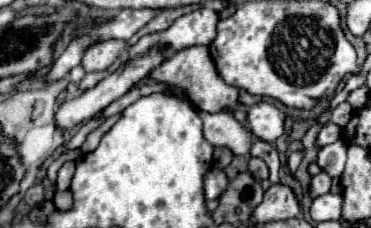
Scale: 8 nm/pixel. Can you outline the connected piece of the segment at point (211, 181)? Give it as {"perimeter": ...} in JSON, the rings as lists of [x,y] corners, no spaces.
{"perimeter":[[[212,168],[206,176],[204,176],[204,192],[206,192],[206,198],[208,200],[214,200],[218,198],[228,186],[228,178],[222,170],[216,170]]]}

